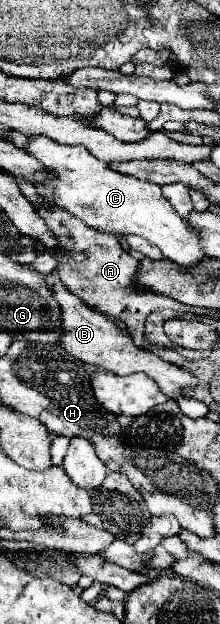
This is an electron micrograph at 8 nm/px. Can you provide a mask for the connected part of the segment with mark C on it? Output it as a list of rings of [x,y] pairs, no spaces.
[[[30,135],[24,151],[50,171],[50,179],[34,183],[38,187],[38,195],[46,195],[50,203],[82,219],[88,227],[102,233],[140,235],[148,243],[156,245],[164,257],[182,267],[190,267],[204,259],[198,237],[188,231],[182,217],[162,197],[160,185],[114,171],[108,163],[90,155],[82,145],[60,145],[44,135]]]

